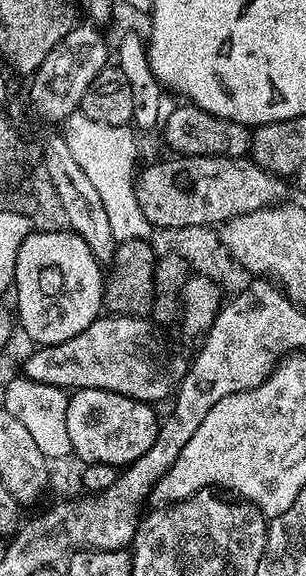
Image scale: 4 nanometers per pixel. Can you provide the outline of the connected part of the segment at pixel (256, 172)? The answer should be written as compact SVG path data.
M178 154L170 157L172 160L159 160L156 164L151 164L148 168L138 169L137 175L134 177L133 183L135 186L135 197L137 198L137 206L141 206L141 214L145 214L145 218L151 223L154 228L179 228L187 226L222 226L235 216L241 214L249 214L253 210L261 210L262 208L271 208L275 204L284 203L288 199L287 183L288 181L282 176L276 176L273 173L267 172L261 166L247 156L181 156Z

